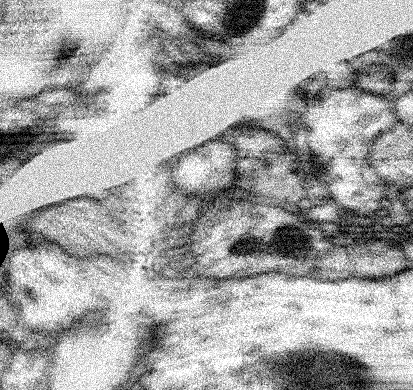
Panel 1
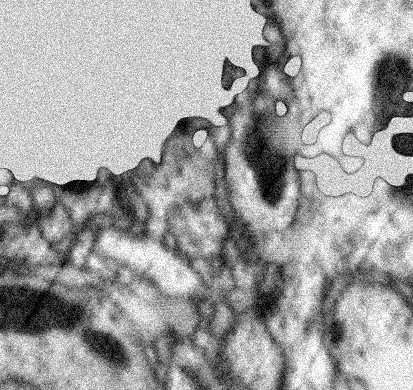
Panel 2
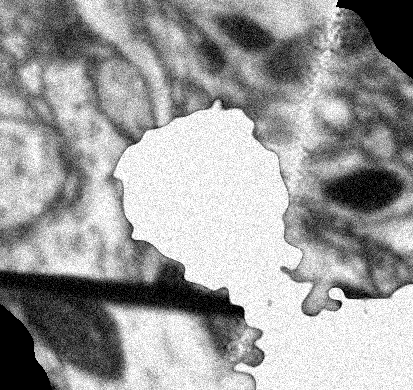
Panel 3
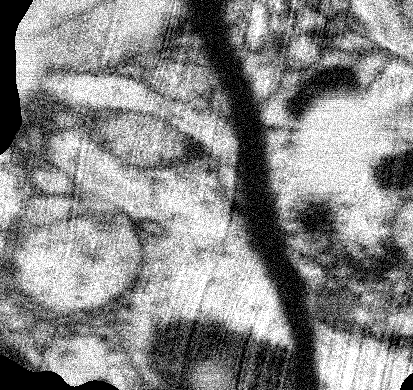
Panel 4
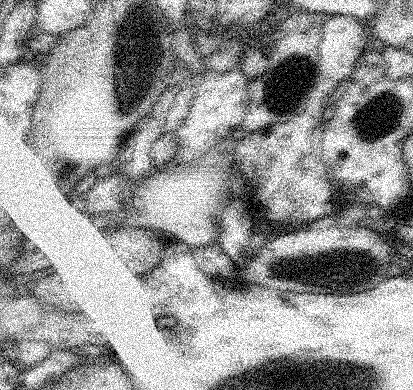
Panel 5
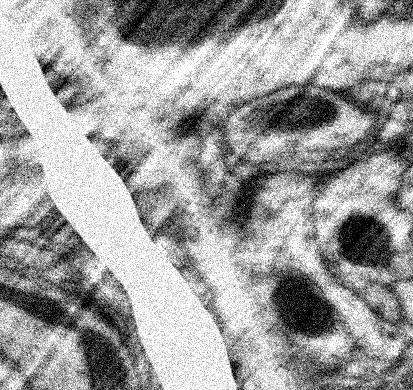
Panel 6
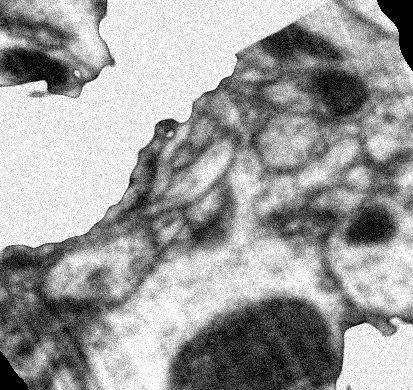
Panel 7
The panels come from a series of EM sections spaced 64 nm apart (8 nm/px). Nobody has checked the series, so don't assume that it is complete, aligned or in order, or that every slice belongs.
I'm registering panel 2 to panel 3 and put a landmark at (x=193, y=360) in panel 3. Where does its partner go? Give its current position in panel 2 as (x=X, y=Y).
(x=310, y=56)

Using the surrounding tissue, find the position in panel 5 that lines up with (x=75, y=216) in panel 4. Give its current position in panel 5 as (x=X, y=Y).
(x=60, y=375)

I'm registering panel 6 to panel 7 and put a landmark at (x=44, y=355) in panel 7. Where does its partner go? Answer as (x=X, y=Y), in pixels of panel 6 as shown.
(x=380, y=57)

